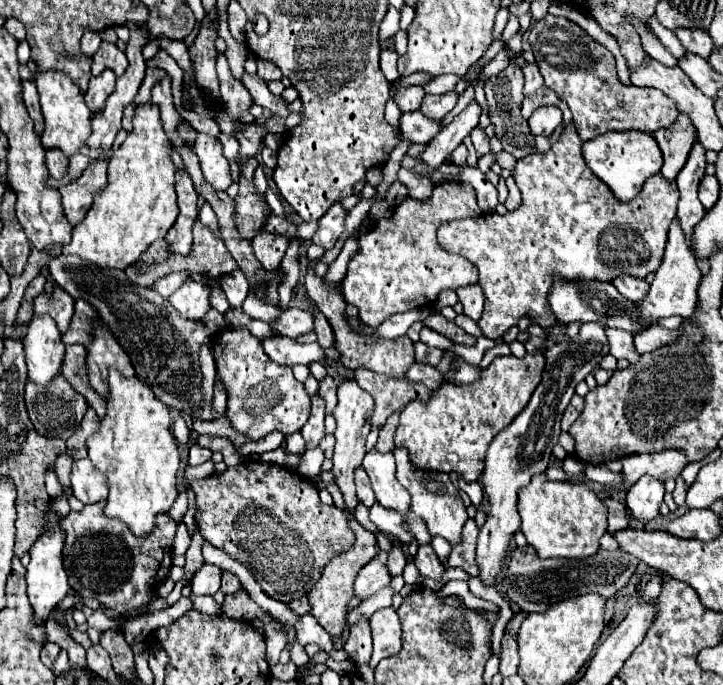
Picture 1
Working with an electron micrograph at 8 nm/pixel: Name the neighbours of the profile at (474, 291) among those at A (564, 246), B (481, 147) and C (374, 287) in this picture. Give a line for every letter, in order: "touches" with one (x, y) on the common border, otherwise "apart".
A: touches (484, 301)
B: apart
C: touches (466, 285)

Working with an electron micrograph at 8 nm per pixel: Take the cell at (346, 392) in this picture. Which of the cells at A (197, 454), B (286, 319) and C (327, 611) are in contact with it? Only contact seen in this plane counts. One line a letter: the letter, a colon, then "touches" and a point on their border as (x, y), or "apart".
A: apart
B: apart
C: touches (343, 498)

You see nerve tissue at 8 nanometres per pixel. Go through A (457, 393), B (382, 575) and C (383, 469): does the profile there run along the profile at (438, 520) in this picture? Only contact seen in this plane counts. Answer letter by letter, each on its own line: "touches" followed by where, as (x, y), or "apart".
A: touches (415, 466)
B: apart
C: touches (400, 481)

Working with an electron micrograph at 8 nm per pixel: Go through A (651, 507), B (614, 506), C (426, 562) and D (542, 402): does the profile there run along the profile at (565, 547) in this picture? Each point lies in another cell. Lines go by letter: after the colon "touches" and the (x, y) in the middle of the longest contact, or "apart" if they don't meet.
A: apart
B: touches (606, 514)
C: apart
D: touches (517, 498)

